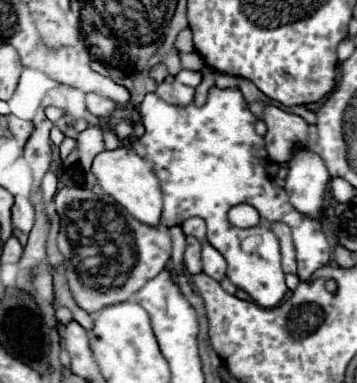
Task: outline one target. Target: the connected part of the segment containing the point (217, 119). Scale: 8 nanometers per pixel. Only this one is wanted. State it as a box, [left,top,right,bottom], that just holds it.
[131,86,329,308]

